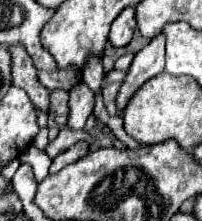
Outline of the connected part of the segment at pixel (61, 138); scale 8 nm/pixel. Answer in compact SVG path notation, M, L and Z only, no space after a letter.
M61 129L59 131L59 135L53 139L53 141L49 141L49 145L45 147L45 153L53 159L57 153L61 153L63 149L67 149L69 145L73 145L73 143L77 143L77 141L81 141L81 139L85 139L85 141L93 141L93 137L89 135L89 133L85 133L83 129L81 131L73 131L73 129Z

